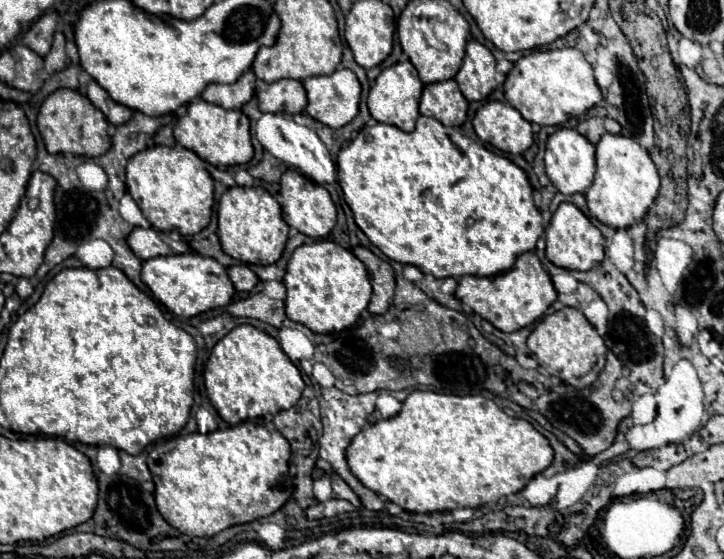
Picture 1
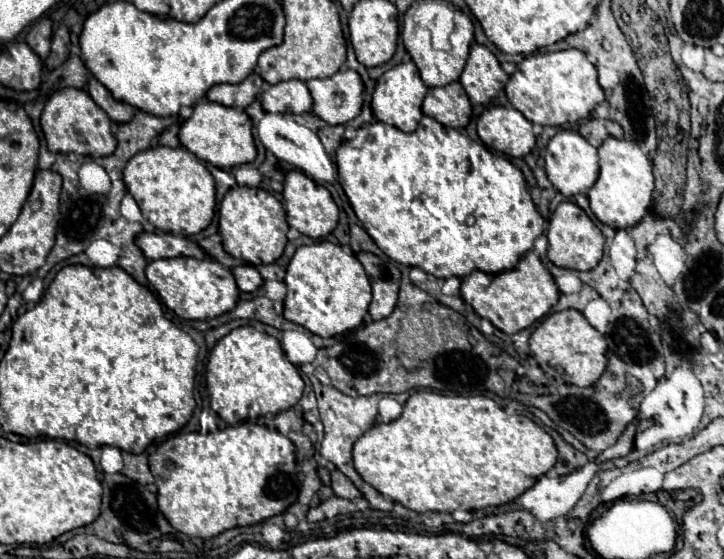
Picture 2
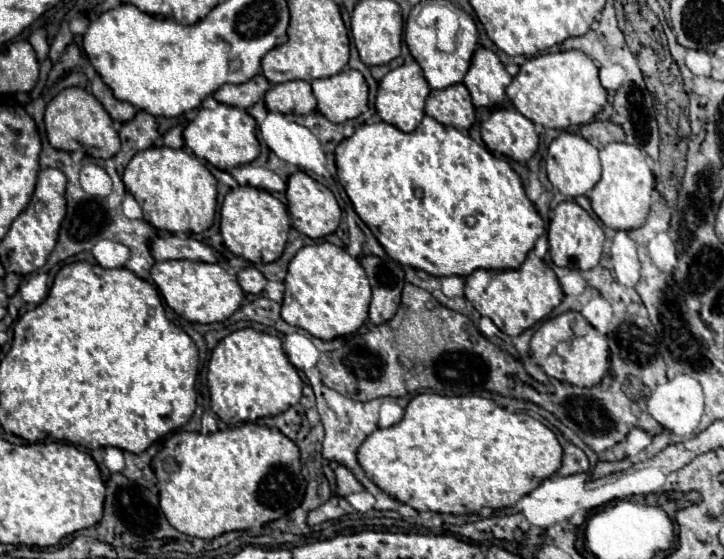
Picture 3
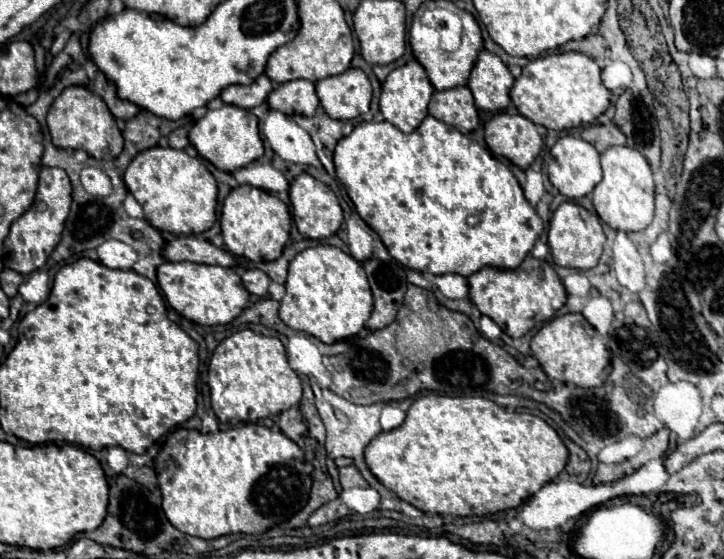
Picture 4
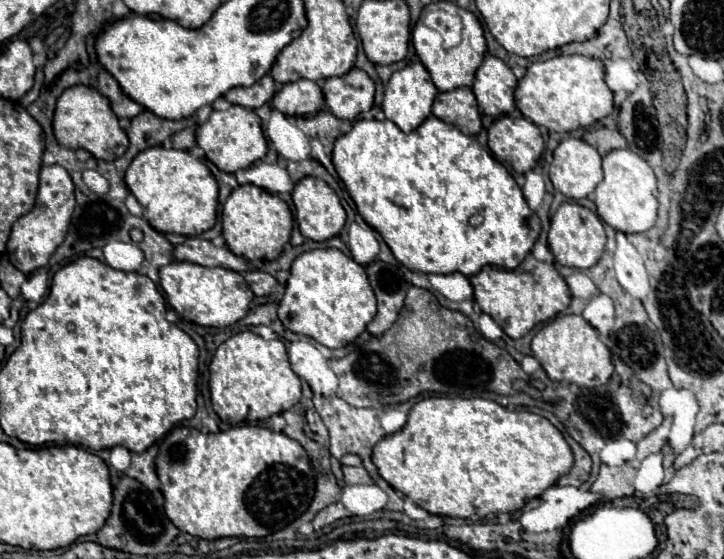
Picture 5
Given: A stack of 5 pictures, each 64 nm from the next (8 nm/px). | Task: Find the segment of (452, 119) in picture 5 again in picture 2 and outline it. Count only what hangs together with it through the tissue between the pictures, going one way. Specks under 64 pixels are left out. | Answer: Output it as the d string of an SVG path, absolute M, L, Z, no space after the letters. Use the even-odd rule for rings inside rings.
M450 82L446 86L428 88L422 104L422 112L444 126L464 128L470 122L472 104L460 82Z

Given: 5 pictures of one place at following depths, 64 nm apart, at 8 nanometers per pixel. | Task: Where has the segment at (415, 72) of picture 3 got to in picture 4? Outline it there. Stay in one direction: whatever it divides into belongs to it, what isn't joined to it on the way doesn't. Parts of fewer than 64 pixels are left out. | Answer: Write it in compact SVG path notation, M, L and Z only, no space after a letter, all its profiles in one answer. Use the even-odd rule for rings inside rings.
M412 60L408 64L404 64L402 68L392 70L384 84L382 84L382 94L380 94L380 112L384 116L386 122L394 124L396 128L400 128L402 132L412 132L428 114L428 102L432 96L432 84L424 72L424 68Z

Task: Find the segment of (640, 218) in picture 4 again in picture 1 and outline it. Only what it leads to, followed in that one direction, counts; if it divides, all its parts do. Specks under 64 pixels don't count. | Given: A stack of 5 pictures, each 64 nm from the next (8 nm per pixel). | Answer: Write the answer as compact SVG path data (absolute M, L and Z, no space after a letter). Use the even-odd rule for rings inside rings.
M604 132L600 142L596 144L596 174L594 174L594 182L592 186L586 190L586 202L588 202L588 210L590 216L594 216L596 220L600 220L606 226L612 228L628 228L632 222L640 220L646 216L648 208L654 204L658 190L660 190L660 176L656 172L656 166L650 158L650 154L636 144L632 138L622 136L622 134L610 134Z

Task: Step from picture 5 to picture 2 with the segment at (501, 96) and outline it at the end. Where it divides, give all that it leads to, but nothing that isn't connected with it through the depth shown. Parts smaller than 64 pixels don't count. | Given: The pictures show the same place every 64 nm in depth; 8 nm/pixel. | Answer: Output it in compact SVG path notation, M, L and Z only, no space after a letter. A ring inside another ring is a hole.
M472 44L460 84L472 104L488 104L508 82L508 74L500 68L498 58L480 44Z

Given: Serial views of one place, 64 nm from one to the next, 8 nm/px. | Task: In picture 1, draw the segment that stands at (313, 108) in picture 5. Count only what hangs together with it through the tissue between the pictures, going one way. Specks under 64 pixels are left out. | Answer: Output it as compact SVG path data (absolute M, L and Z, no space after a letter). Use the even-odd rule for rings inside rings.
M278 80L256 92L258 108L262 112L284 112L298 114L306 108L306 92L300 80Z

